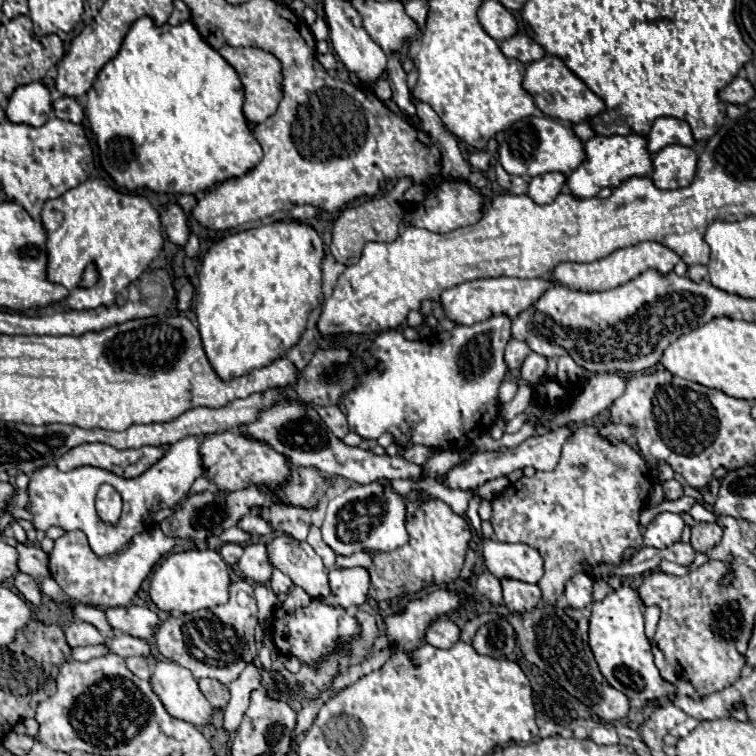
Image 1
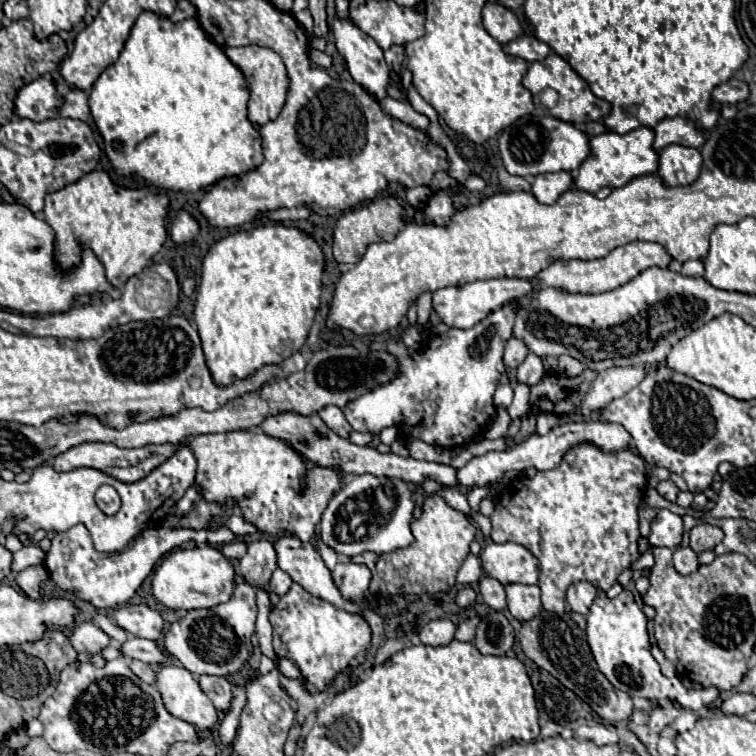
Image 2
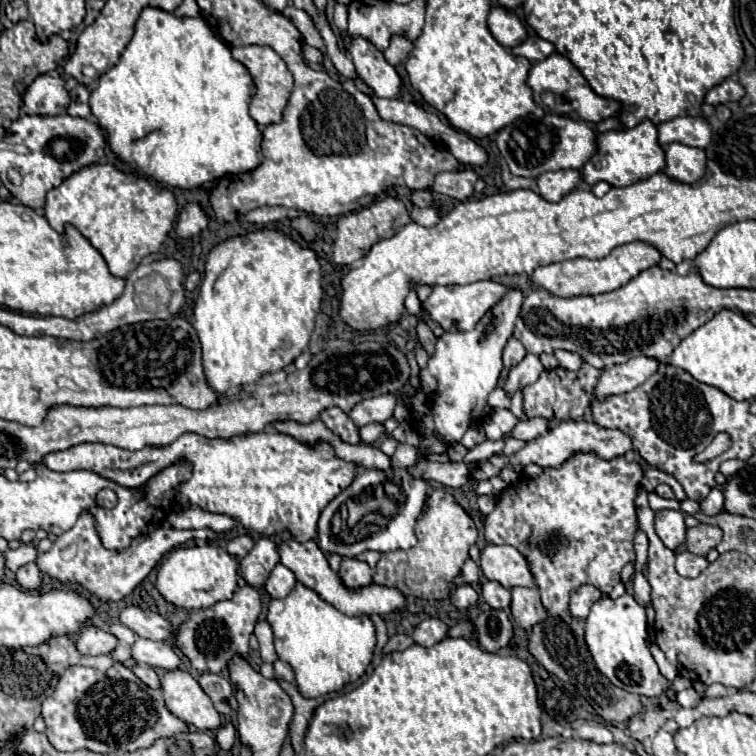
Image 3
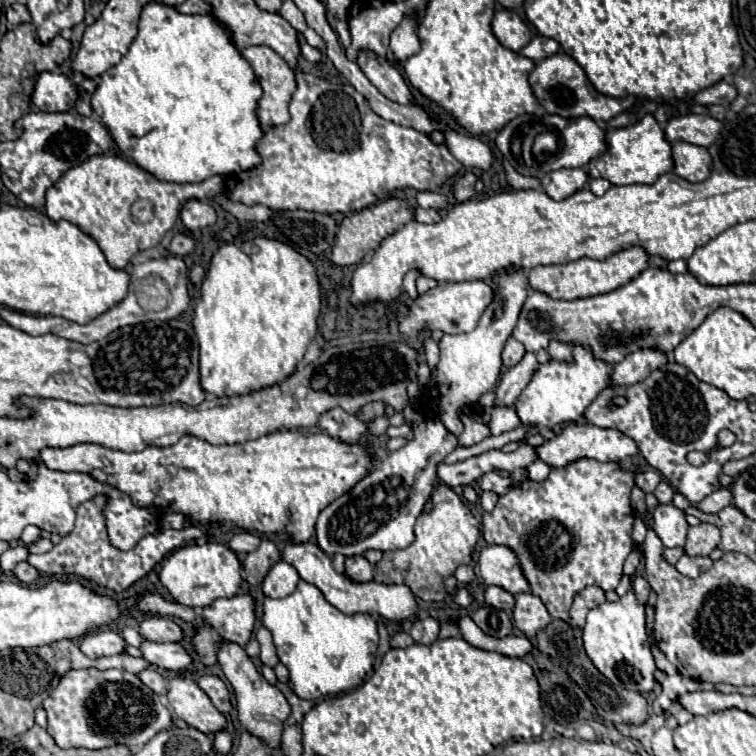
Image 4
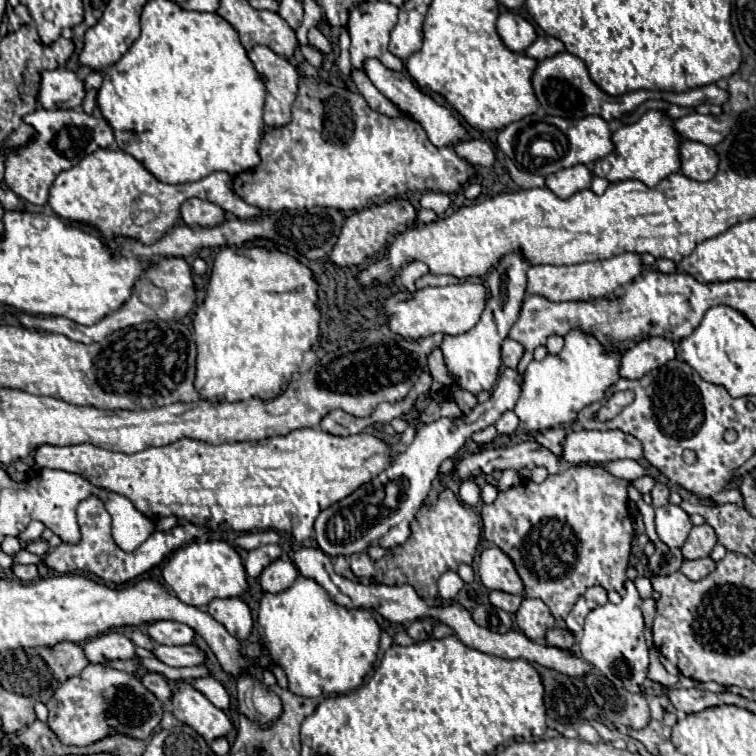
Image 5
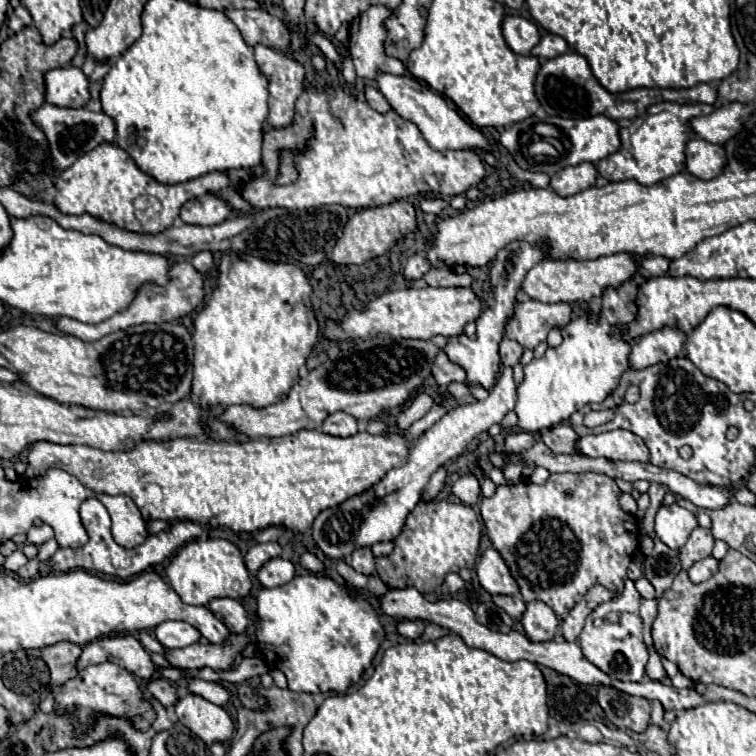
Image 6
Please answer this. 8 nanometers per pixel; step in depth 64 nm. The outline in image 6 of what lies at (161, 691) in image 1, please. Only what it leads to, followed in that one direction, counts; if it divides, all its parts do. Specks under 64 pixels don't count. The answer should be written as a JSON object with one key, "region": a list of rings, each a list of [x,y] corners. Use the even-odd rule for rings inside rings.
{"region":[[[186,694],[176,702],[174,708],[180,722],[196,736],[200,736],[206,746],[212,746],[214,742],[226,744],[234,734],[234,724],[230,716],[220,706],[200,696]]]}

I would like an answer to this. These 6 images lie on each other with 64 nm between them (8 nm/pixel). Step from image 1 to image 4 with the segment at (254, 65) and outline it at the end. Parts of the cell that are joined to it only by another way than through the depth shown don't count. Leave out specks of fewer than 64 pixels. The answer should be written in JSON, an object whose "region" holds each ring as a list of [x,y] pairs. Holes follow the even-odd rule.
{"region":[[[250,46],[242,50],[242,56],[250,62],[264,90],[258,104],[258,118],[262,126],[286,124],[290,120],[288,104],[296,90],[294,70],[268,46]]]}

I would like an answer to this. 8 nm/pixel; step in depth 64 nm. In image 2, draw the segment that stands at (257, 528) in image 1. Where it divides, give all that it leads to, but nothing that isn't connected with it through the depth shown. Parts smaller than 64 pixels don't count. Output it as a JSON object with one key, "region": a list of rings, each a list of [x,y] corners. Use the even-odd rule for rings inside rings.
{"region":[[[234,510],[234,512],[228,516],[228,520],[224,522],[224,526],[230,528],[236,536],[246,536],[246,534],[254,534],[254,532],[258,532],[256,526],[248,524],[248,522],[242,518],[242,514],[240,514],[238,510]]]}

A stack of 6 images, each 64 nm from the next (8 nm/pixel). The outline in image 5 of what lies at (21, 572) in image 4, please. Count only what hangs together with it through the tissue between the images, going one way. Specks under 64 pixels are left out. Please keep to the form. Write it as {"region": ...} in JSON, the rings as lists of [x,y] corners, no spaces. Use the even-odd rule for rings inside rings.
{"region":[[[15,565],[12,568],[12,572],[14,572],[14,576],[16,578],[20,578],[20,580],[24,580],[24,582],[32,582],[32,580],[36,580],[38,578],[38,568],[36,565]]]}

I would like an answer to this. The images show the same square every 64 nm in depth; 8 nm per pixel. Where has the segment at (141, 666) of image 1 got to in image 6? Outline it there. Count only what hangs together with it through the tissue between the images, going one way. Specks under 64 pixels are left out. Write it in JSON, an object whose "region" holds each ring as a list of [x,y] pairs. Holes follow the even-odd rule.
{"region":[[[154,678],[154,680],[150,680],[150,682],[148,682],[148,690],[150,690],[150,694],[152,694],[156,700],[162,702],[164,708],[174,706],[176,700],[178,700],[176,688],[170,686],[168,680],[164,680],[164,678]]]}

